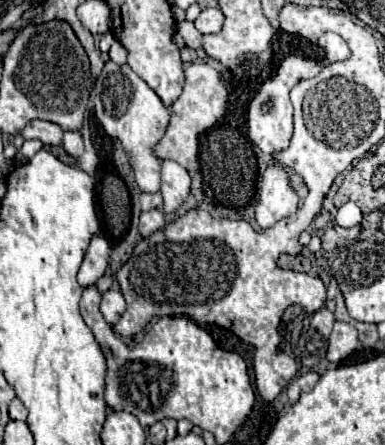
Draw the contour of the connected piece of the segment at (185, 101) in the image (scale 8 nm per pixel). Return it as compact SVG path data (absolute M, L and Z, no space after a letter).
M190 63L184 69L186 85L182 95L172 103L172 119L166 129L166 135L154 145L154 155L158 159L172 159L188 171L198 169L198 135L222 119L226 111L228 93L220 81L220 73L208 63Z

